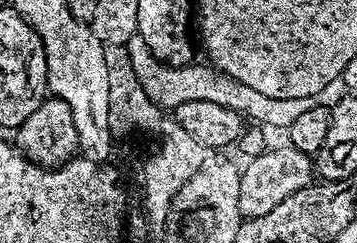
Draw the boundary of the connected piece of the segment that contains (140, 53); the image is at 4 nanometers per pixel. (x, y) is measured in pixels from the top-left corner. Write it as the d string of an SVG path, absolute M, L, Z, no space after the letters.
M139 35L129 39L127 49L131 66L134 67L134 72L142 85L142 89L158 108L165 111L172 111L179 104L193 102L194 100L211 101L221 105L221 107L226 107L226 109L232 109L245 118L250 119L252 117L256 120L253 122L267 128L287 129L303 112L310 111L311 107L315 105L315 98L313 97L270 99L268 95L263 95L262 92L248 84L238 84L236 79L210 63L203 63L204 65L196 65L197 63L165 65L163 61L159 61L148 50L146 43Z

